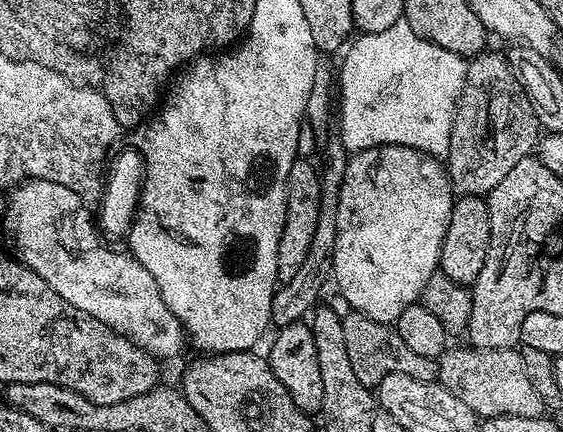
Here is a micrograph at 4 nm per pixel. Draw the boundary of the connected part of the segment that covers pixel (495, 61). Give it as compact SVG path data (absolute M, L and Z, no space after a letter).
M483 51L468 62L462 95L457 105L446 156L449 182L458 196L486 196L499 185L519 161L530 156L537 147L541 128L525 89L515 79L504 54Z

